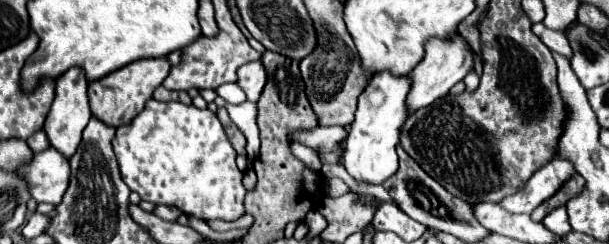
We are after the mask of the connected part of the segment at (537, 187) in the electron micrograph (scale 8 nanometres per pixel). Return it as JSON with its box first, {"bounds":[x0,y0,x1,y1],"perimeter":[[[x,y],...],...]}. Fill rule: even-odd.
{"bounds":[500,158,576,214],"perimeter":[[[556,158],[550,164],[546,164],[542,170],[538,170],[528,180],[524,190],[516,192],[514,196],[504,198],[500,206],[506,208],[508,212],[532,214],[536,206],[540,206],[544,200],[554,196],[560,190],[560,186],[574,174],[576,170],[572,168],[572,162],[568,162],[566,158]]]}

